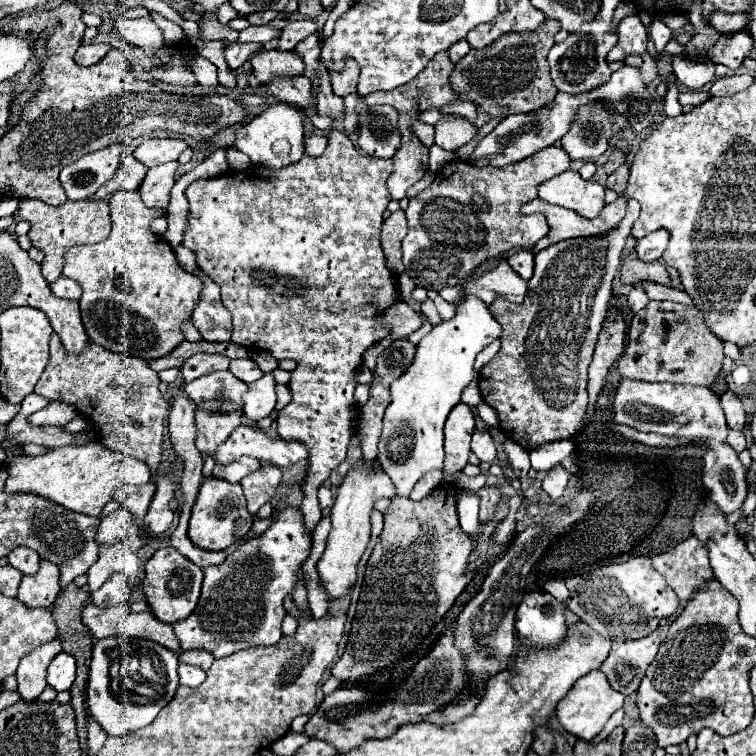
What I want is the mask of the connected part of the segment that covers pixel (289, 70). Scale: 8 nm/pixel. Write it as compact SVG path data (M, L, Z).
M261 50L251 58L253 74L261 82L261 86L269 84L273 78L283 76L301 76L303 74L303 60L295 52L281 52L281 50Z

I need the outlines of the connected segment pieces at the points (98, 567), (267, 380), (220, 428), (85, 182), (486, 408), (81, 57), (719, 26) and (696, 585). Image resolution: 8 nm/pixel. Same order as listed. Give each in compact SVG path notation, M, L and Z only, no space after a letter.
M107 544L99 546L99 560L89 568L89 590L95 592L101 584L109 580L113 574L127 576L129 582L137 578L139 558L123 544Z
M263 374L261 380L249 384L249 392L243 396L243 412L253 420L261 420L275 410L277 394L275 394L275 380L273 374Z
M203 410L195 412L197 422L197 448L201 454L213 456L217 452L219 444L231 436L231 432L241 424L243 412L231 412L231 414L209 414Z
M111 144L93 154L85 154L61 170L61 184L69 200L87 200L103 186L119 168L123 144Z
M482 401L476 406L476 410L481 419L483 419L490 427L498 426L499 420L495 409L491 408L486 402Z
M81 44L75 54L75 62L79 66L93 66L109 52L109 48L109 44Z
M713 12L709 16L709 24L719 32L719 34L733 34L739 32L747 26L747 20L741 18L741 14L727 14L727 12Z
M689 536L665 554L653 556L653 568L669 582L679 600L689 600L693 592L713 580L707 548L695 536Z

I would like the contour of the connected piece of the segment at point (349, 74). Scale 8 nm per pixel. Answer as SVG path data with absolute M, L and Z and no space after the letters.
M347 60L347 66L339 74L331 74L331 86L333 94L345 98L347 94L357 94L357 78L359 78L359 68L353 60Z

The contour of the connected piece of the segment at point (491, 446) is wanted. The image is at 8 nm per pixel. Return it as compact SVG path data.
M483 430L483 432L473 432L471 450L473 450L473 454L475 454L481 462L493 462L495 456L497 456L495 442L493 442L493 438L491 438L491 434L489 434L487 430Z

